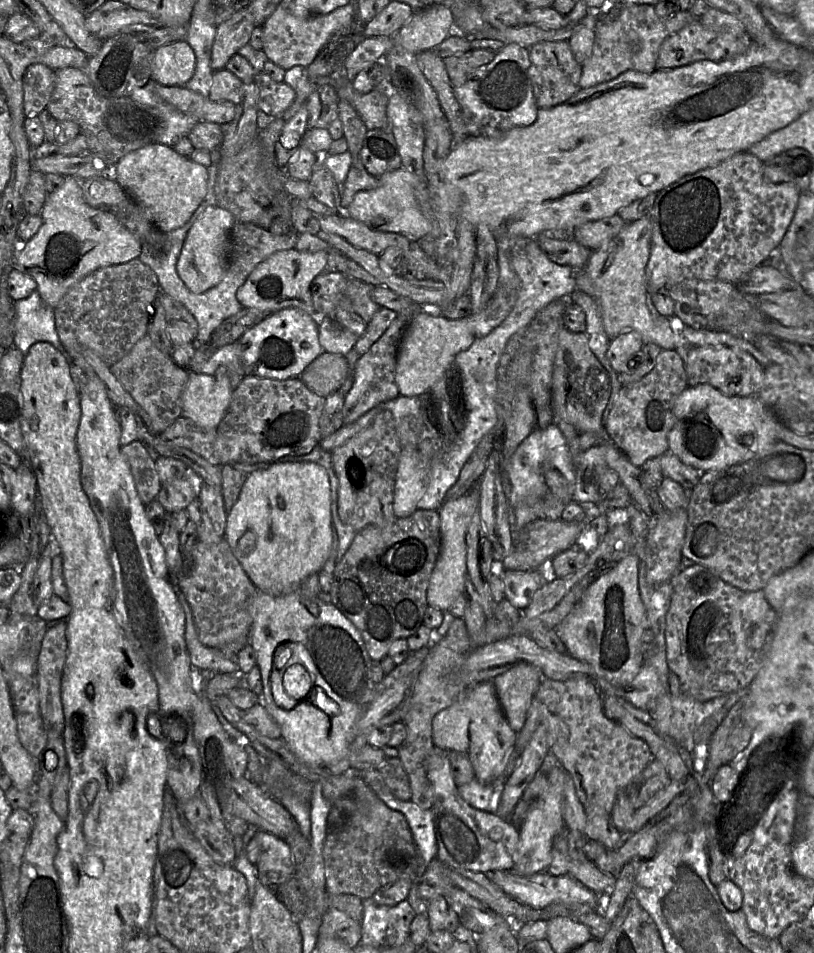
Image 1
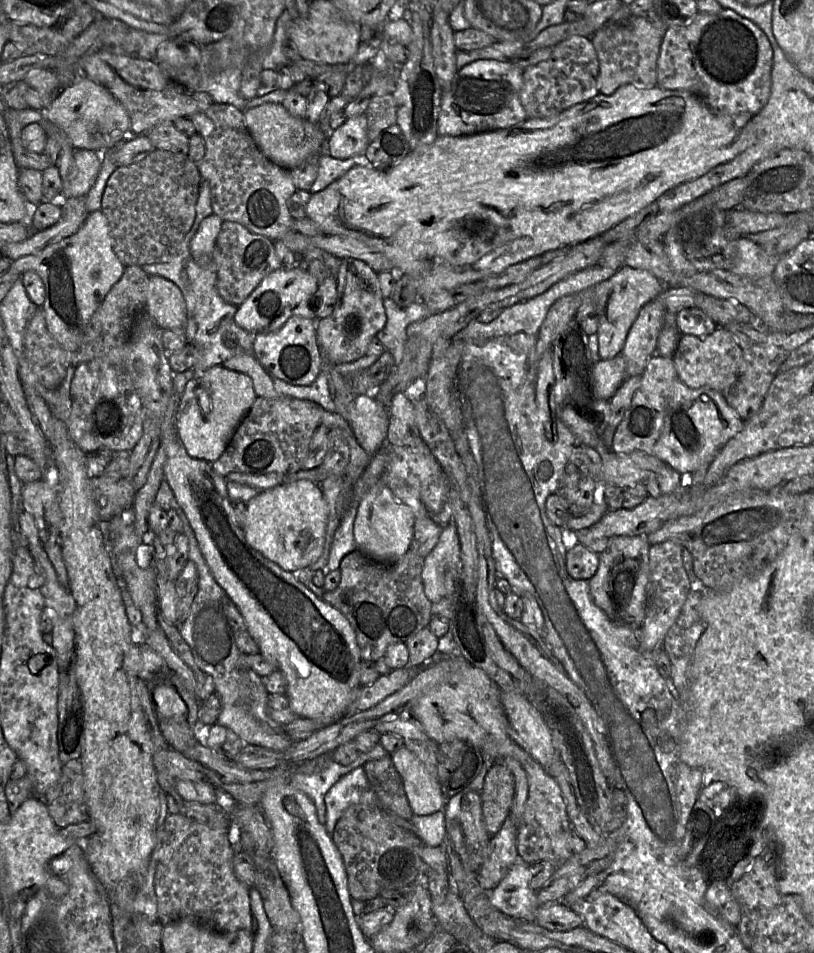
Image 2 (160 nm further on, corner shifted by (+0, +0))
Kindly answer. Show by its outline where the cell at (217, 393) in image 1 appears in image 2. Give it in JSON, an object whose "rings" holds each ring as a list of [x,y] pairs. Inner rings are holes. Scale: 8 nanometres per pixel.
{"rings":[[[222,365],[191,379],[177,410],[178,434],[188,454],[210,463],[216,461],[226,450],[256,398],[252,379],[247,374],[228,370]]]}

